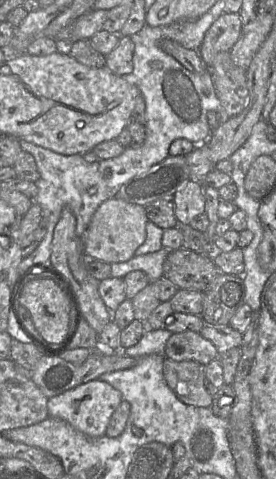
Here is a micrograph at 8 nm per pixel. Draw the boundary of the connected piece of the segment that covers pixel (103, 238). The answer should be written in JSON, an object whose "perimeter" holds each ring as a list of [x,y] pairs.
{"perimeter":[[[117,197],[104,201],[95,211],[83,237],[83,252],[108,264],[126,262],[135,256],[135,251],[146,238],[147,219],[145,207],[127,203]]]}

